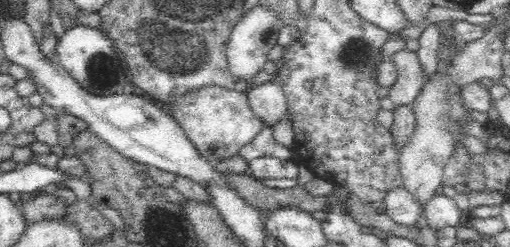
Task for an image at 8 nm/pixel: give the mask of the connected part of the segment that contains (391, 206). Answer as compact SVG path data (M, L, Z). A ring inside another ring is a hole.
M404 186L389 190L386 196L385 211L397 224L413 226L425 216L423 204Z

